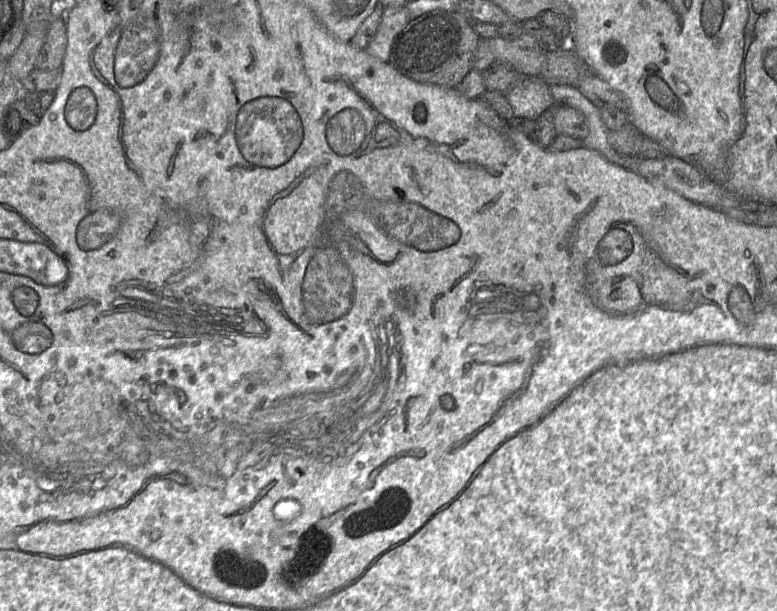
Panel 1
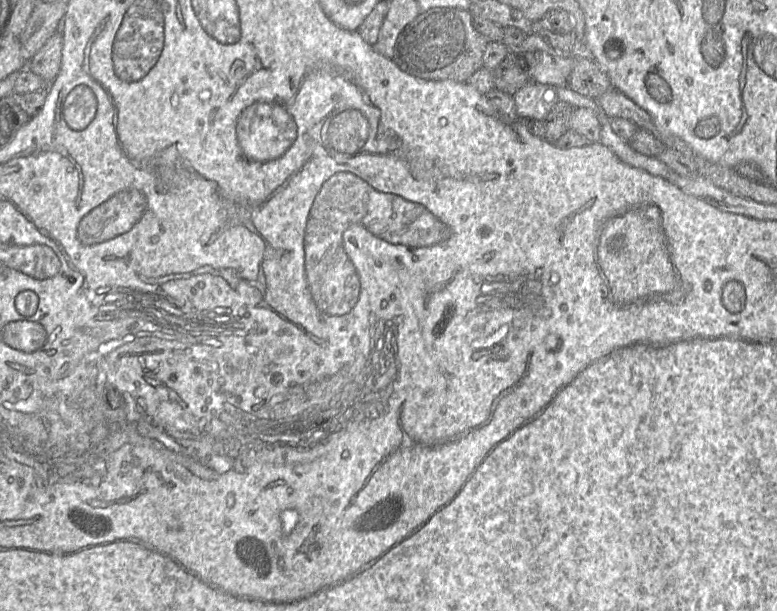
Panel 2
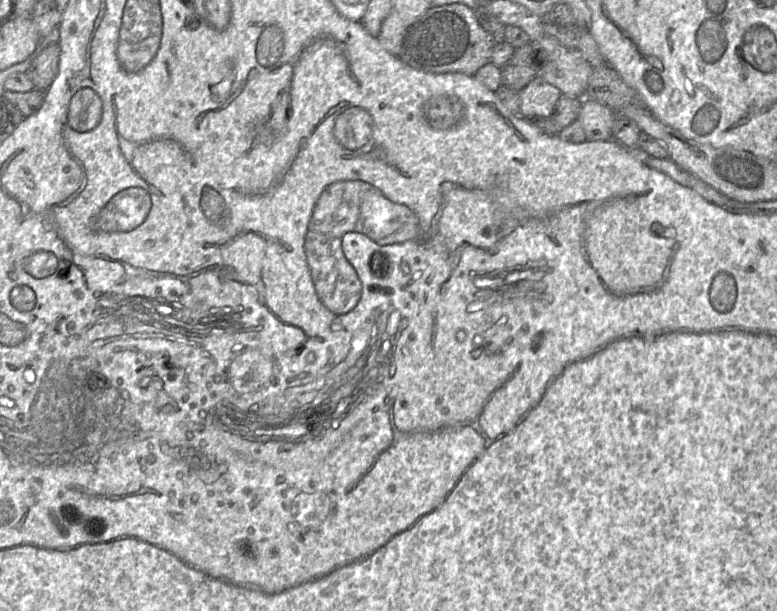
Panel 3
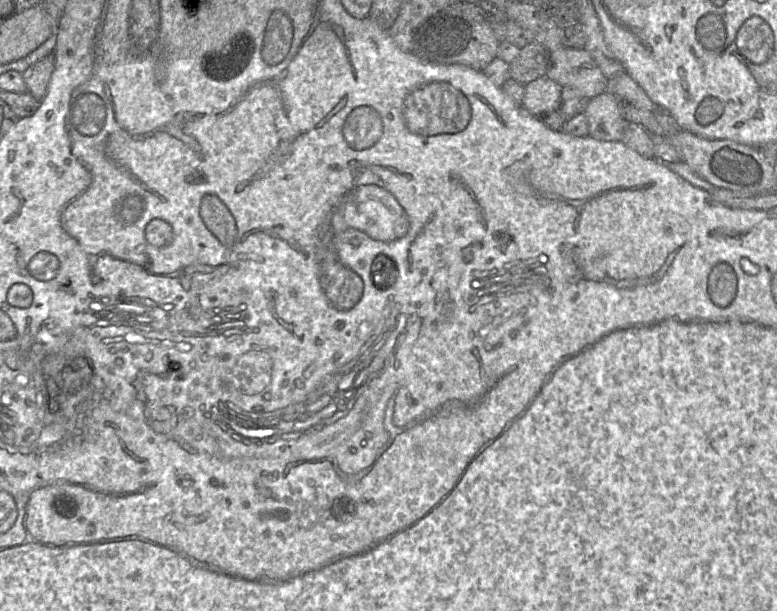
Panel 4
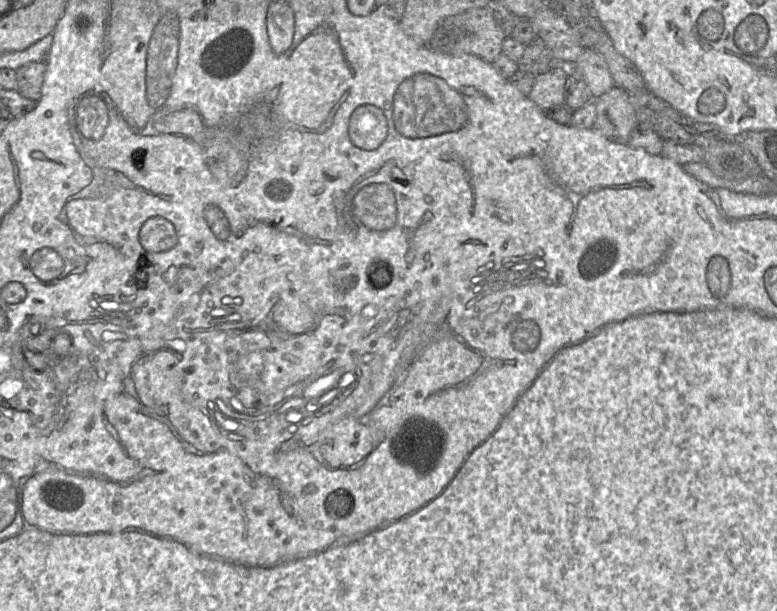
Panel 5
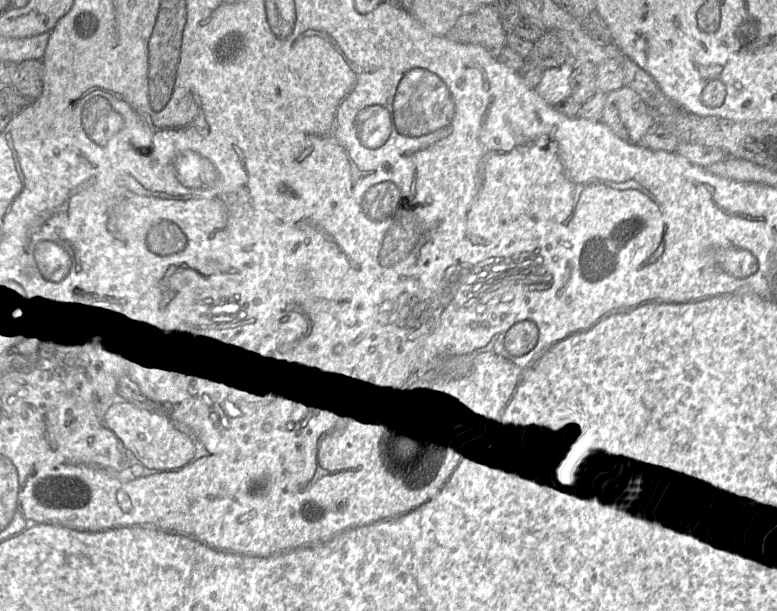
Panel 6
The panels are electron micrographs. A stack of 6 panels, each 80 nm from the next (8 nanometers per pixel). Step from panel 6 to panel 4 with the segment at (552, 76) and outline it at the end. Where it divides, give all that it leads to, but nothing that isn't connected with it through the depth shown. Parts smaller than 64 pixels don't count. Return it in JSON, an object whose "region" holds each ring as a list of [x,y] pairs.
{"region":[[[545,74],[525,86],[523,107],[532,115],[558,110],[562,90],[563,86]]]}

